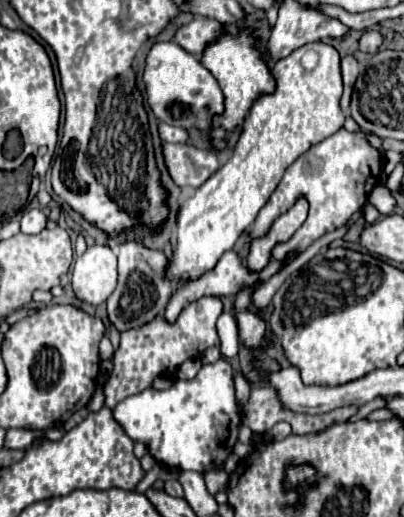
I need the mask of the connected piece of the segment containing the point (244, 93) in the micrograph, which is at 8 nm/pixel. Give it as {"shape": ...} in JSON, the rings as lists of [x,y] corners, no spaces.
{"shape":[[[227,31],[225,35],[221,35],[221,39],[217,39],[213,45],[209,45],[201,57],[201,63],[217,77],[221,91],[225,95],[225,113],[213,119],[213,131],[211,131],[213,145],[217,149],[225,149],[225,133],[233,131],[235,127],[239,127],[243,123],[253,101],[263,93],[273,93],[273,89],[275,89],[271,71],[261,61],[261,53],[257,51],[255,41],[249,37],[249,33],[251,31],[241,31],[241,33],[233,35]]]}

